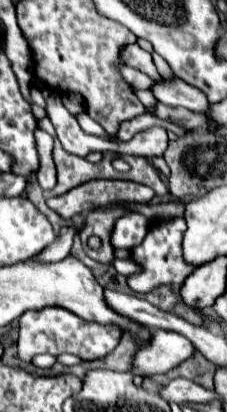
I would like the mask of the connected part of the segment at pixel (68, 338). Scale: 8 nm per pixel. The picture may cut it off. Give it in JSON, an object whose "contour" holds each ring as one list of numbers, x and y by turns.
{"contour":[[42,308,42,310,24,312,24,316,20,316,18,358,26,364,32,364,32,358,40,352,48,352,52,356,70,352,70,354,76,354,84,362,92,362,92,360,100,360,108,356,116,348,120,338,122,334,114,326,84,322,76,314,66,312,66,308]]}

